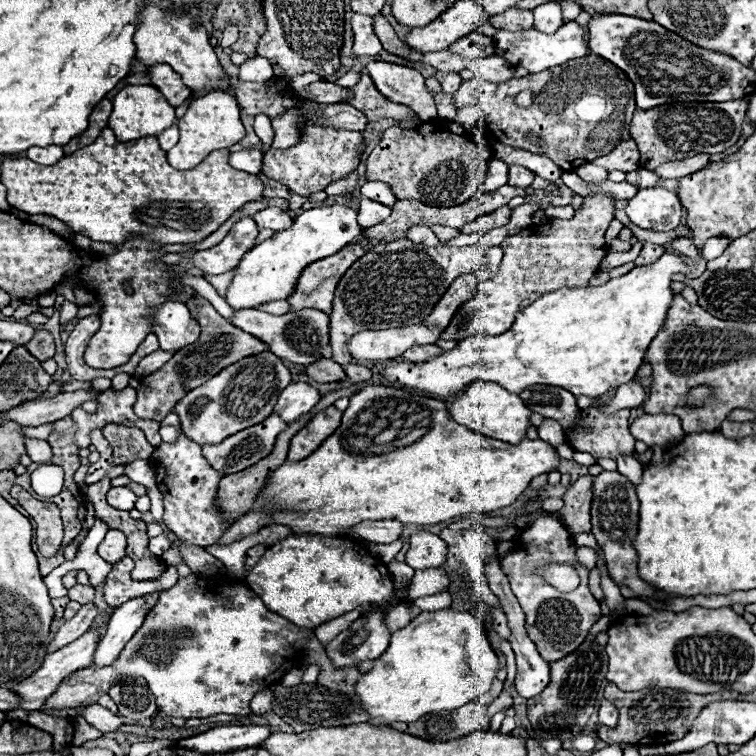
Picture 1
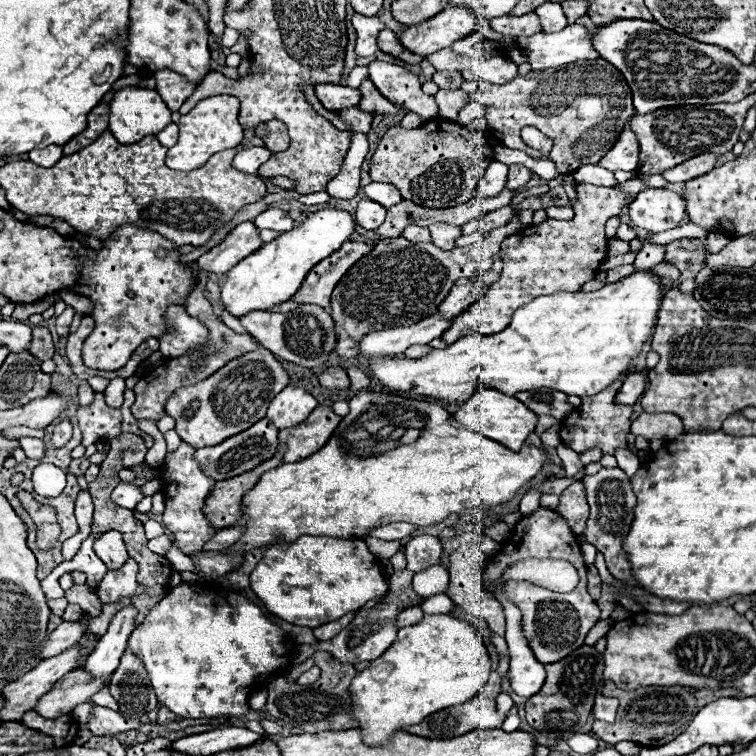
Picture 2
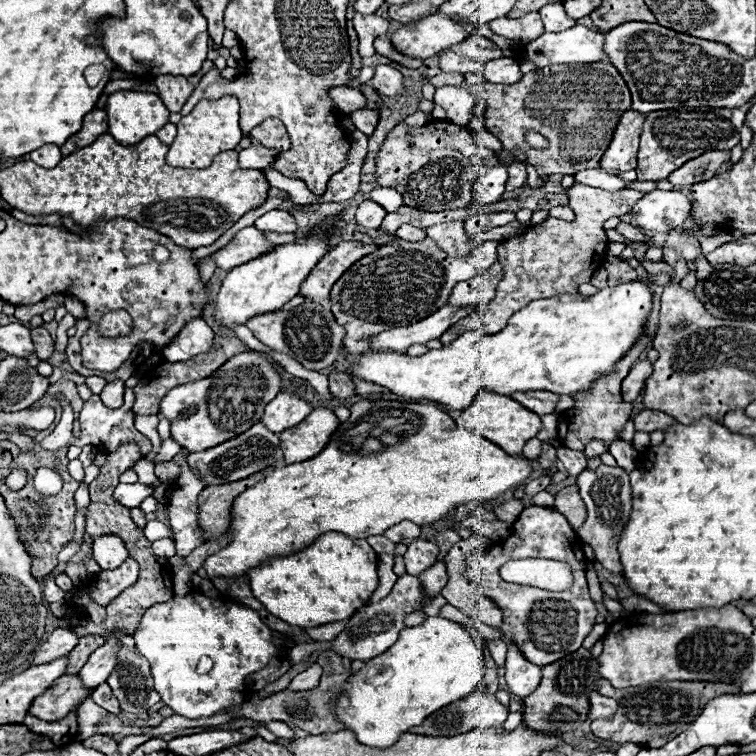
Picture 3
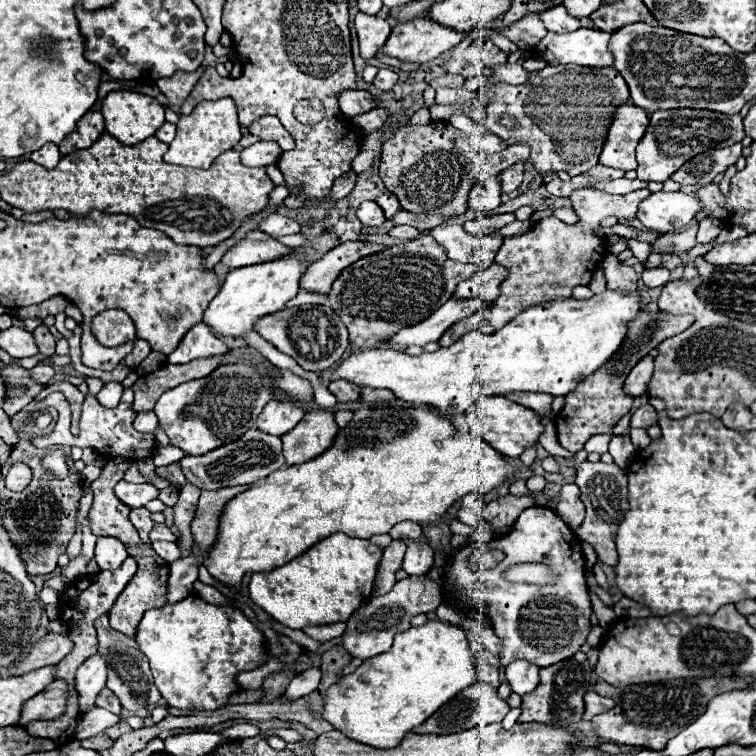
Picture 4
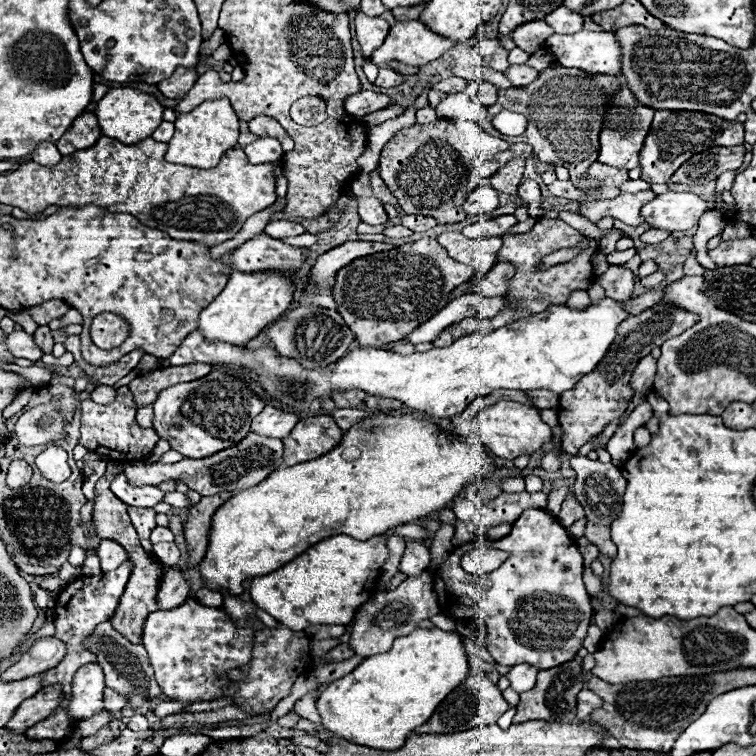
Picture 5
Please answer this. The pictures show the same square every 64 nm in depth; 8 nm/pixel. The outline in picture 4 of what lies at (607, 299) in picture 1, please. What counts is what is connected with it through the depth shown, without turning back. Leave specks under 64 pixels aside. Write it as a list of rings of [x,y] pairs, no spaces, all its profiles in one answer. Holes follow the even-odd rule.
[[[606,290],[602,294],[596,294],[588,300],[574,300],[574,298],[558,298],[552,302],[544,302],[538,306],[530,306],[524,312],[520,312],[514,320],[510,320],[502,330],[494,334],[484,332],[468,332],[460,340],[456,340],[448,348],[440,348],[438,352],[424,352],[420,356],[408,356],[398,350],[362,350],[352,352],[336,370],[324,370],[318,372],[326,384],[332,380],[350,380],[358,386],[370,386],[370,388],[388,388],[396,398],[402,398],[410,404],[428,404],[434,410],[438,410],[444,416],[466,412],[470,406],[476,404],[480,396],[494,396],[494,394],[506,394],[506,392],[544,392],[552,396],[566,396],[572,392],[580,380],[594,374],[618,348],[624,344],[628,334],[628,324],[642,312],[644,298],[638,290],[632,290],[628,294],[618,290]]]

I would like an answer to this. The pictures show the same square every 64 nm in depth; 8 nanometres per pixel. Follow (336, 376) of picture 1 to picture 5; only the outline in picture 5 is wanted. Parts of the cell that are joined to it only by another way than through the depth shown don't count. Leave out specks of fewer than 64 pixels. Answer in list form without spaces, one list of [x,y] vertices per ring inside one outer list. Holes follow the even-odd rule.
[[[338,390],[334,392],[334,402],[336,402],[336,408],[356,408],[364,402],[366,398],[366,392],[358,392],[358,390]]]

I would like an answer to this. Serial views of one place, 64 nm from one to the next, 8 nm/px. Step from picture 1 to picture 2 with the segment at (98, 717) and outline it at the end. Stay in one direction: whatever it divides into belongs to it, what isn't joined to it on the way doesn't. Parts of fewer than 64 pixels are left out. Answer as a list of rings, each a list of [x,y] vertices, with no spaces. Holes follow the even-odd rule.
[[[94,706],[92,712],[90,712],[90,718],[88,718],[88,728],[90,728],[96,736],[110,736],[110,734],[126,732],[126,730],[136,728],[138,724],[142,724],[142,722],[138,722],[138,720],[128,720],[128,718],[124,718],[120,712],[110,710],[110,708],[102,708],[102,706]]]

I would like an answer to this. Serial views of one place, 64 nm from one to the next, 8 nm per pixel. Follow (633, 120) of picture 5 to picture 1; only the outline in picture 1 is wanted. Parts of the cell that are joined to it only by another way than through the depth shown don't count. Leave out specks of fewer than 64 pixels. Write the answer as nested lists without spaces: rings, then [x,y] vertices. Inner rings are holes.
[[[628,140],[628,142],[622,142],[620,146],[616,146],[610,154],[592,160],[592,164],[602,166],[606,170],[632,172],[632,170],[638,170],[638,160],[640,160],[638,148],[636,148],[634,140]]]

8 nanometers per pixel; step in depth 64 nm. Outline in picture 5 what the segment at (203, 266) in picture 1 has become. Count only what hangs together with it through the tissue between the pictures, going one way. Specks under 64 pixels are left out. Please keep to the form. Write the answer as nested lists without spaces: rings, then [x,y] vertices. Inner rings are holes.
[[[258,234],[252,240],[244,242],[240,248],[232,250],[228,256],[234,270],[256,272],[256,270],[300,270],[306,260],[306,248],[288,246],[282,240]]]

